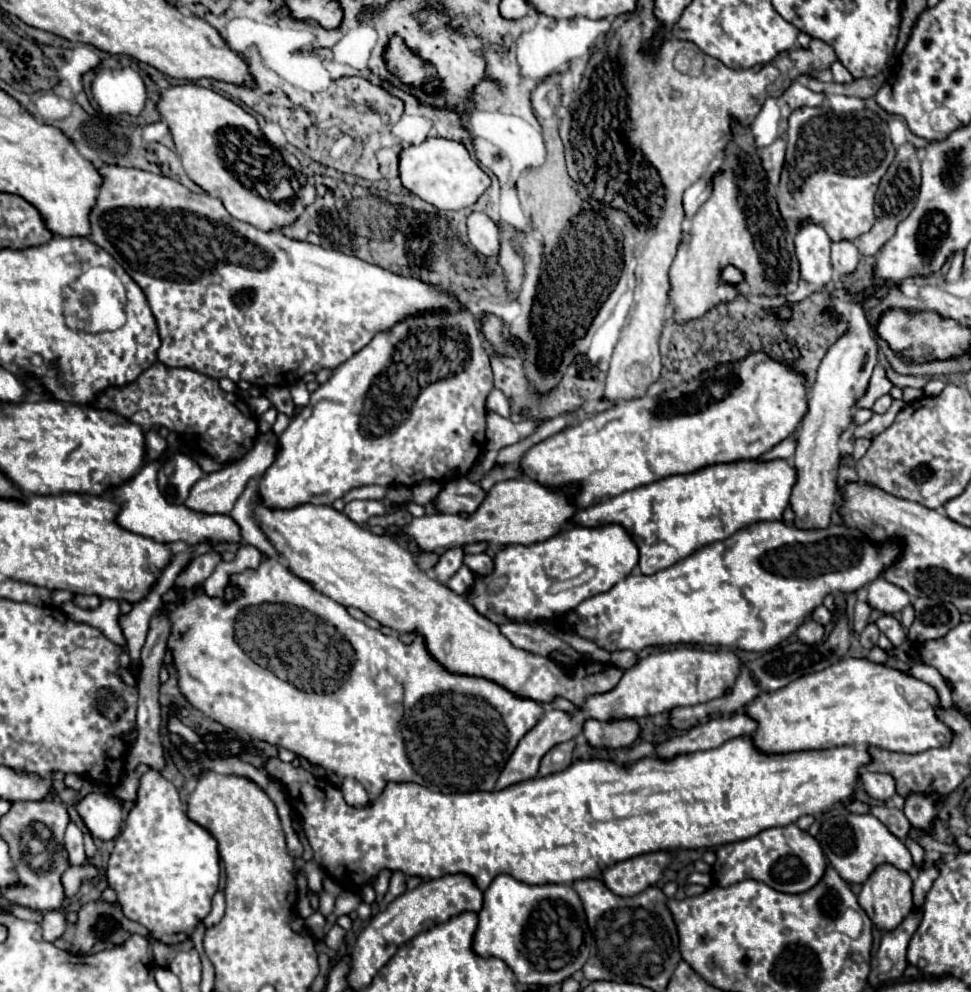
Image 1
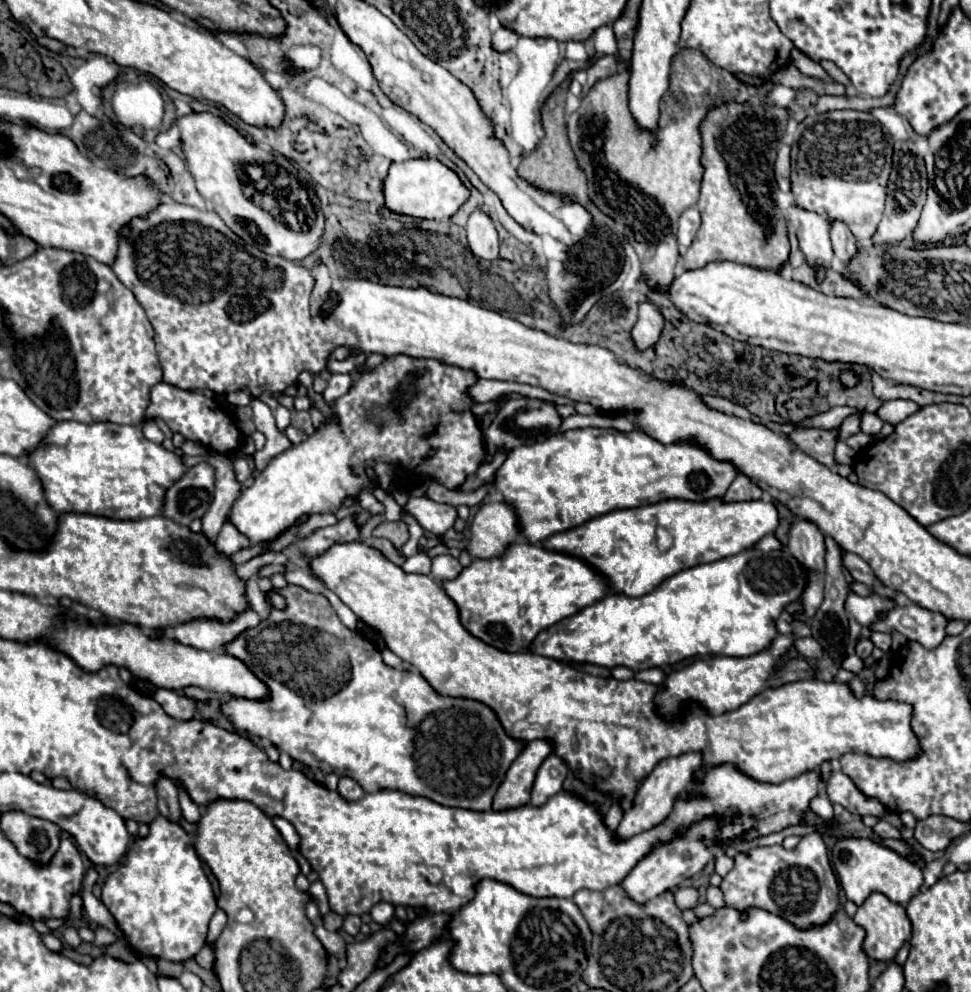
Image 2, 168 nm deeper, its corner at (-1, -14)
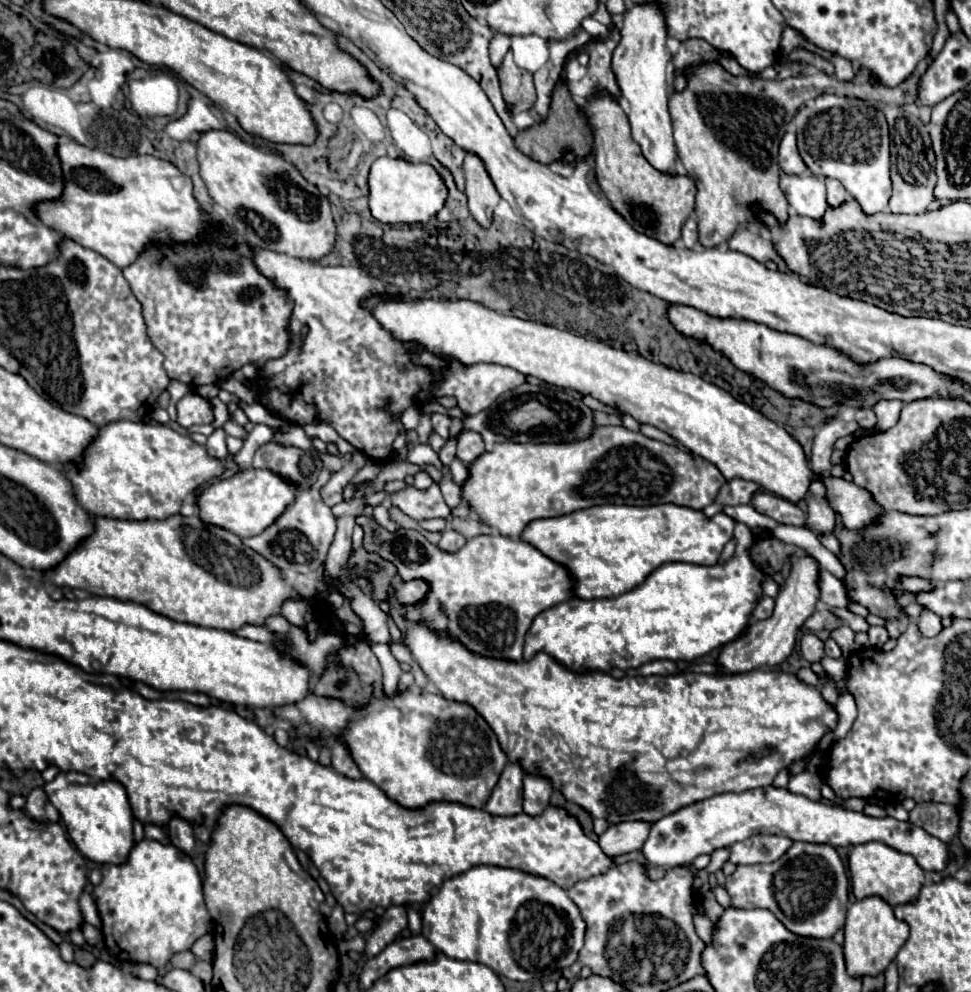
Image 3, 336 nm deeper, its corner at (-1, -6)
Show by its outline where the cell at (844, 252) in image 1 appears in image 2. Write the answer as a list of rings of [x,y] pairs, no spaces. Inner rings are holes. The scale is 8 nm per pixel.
[[[833,220],[831,242],[833,242],[833,252],[837,260],[841,260],[843,264],[847,264],[847,260],[851,260],[851,256],[857,252],[857,240],[847,228],[847,224],[841,220]]]

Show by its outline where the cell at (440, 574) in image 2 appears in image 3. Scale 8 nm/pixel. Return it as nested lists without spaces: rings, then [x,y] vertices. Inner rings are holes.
[[[445,530],[437,546],[439,546],[439,550],[453,554],[453,552],[457,552],[465,542],[467,542],[467,540],[465,540],[459,532],[455,532],[455,530]]]

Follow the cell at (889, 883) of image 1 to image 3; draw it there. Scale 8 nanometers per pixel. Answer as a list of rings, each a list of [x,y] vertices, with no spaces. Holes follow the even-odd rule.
[[[869,896],[869,898],[853,902],[847,912],[845,942],[843,942],[847,972],[851,976],[867,976],[867,974],[875,976],[875,974],[887,970],[889,962],[897,956],[897,952],[905,944],[907,936],[909,936],[907,922],[895,918],[891,904],[887,904],[883,898]]]

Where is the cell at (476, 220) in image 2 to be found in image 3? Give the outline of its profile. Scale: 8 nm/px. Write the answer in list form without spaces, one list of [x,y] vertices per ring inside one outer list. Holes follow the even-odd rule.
[[[475,154],[465,156],[463,172],[465,172],[465,180],[467,180],[465,194],[469,200],[471,218],[481,228],[489,228],[493,224],[493,210],[499,204],[501,196],[497,194],[483,162]]]

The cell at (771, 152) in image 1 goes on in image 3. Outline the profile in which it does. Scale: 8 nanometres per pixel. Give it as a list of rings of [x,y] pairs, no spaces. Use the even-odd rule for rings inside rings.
[[[787,132],[781,140],[779,146],[779,166],[785,174],[793,174],[793,176],[807,176],[809,170],[803,164],[799,152],[797,152],[797,144],[795,144],[795,132]]]

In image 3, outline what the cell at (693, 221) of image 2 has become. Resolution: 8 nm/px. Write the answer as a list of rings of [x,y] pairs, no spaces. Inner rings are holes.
[[[693,216],[683,224],[681,238],[683,238],[683,242],[685,242],[687,248],[697,248],[697,244],[699,244],[697,242],[697,222],[695,222]]]

